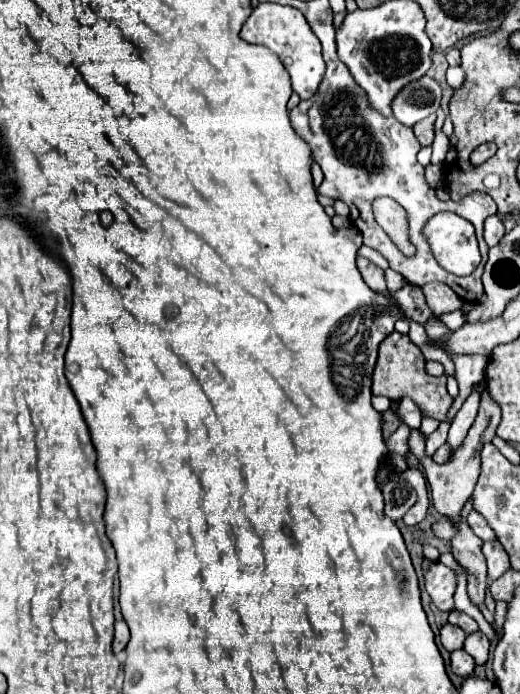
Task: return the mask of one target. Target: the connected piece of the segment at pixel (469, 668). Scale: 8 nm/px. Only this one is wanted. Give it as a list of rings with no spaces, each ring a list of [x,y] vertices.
[[[457,649],[451,653],[451,669],[455,675],[461,675],[461,677],[469,677],[473,675],[473,669],[475,669],[475,661],[473,657],[463,651],[463,649]]]

